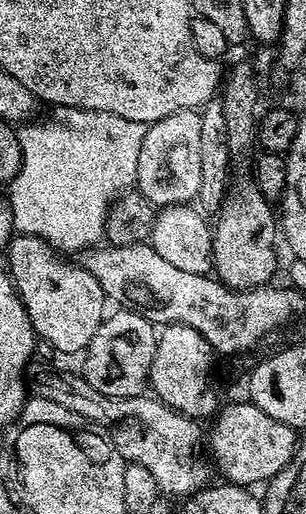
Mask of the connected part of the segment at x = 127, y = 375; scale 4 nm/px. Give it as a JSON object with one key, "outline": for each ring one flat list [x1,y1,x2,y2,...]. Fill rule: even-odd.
{"outline":[[126,308,116,309,116,314,108,313,102,324,97,328,97,336,89,340,87,349,82,355,81,373,97,392,105,392,105,396,121,396,122,398,138,398,148,389,151,377,151,365,157,348,157,327,137,310]]}

